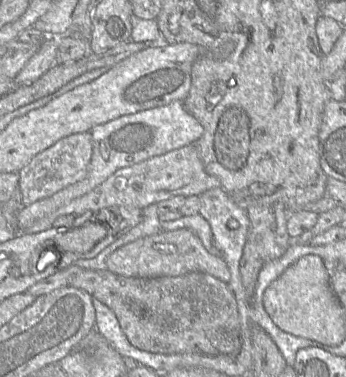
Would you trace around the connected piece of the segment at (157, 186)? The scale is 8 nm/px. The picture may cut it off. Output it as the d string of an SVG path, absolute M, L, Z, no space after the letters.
M189 144L117 170L93 190L37 220L22 233L39 233L49 230L54 227L55 220L63 215L79 215L86 211L113 206L144 209L151 204L158 204L160 201L174 196L200 196L209 189L220 187L220 180L205 171L195 144Z

